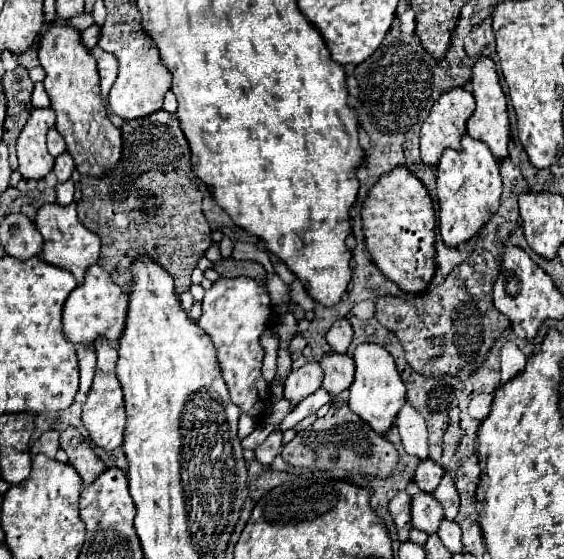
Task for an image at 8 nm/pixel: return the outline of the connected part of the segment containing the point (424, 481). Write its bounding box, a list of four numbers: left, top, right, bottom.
[415,459,443,493]

